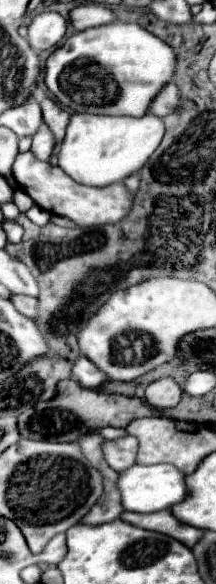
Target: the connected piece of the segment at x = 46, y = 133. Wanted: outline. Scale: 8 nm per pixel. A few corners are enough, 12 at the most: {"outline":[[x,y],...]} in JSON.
{"outline":[[42,124],[32,138],[38,160],[48,160],[54,152],[54,136]]}

